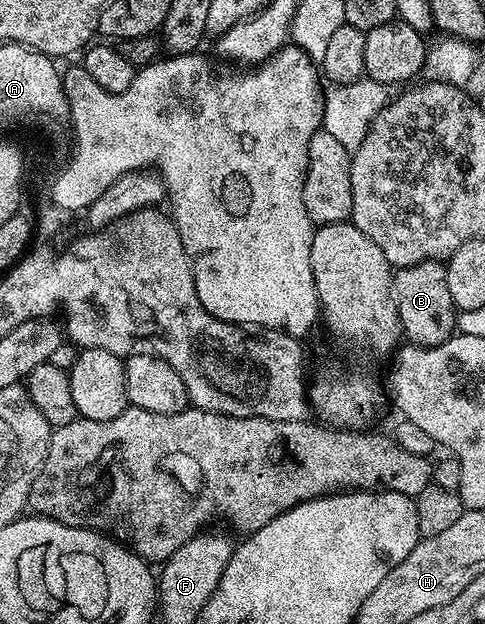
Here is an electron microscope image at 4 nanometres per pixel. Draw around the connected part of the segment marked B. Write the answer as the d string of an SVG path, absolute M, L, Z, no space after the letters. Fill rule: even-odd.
M431 259L430 261L422 261L418 265L399 268L392 277L392 296L396 299L403 338L411 346L437 347L457 334L456 316L458 312L454 305L454 297L450 297L450 288L446 281L446 266L441 260Z

